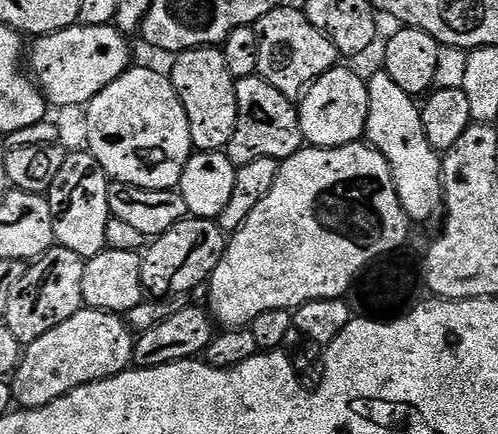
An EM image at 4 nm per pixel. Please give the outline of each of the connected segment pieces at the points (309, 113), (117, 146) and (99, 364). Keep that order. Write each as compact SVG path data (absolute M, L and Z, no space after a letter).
M337 66L308 87L298 111L304 139L313 148L341 148L363 141L368 130L368 85L348 66Z
M129 67L86 106L87 151L116 184L172 190L179 185L186 162L194 155L190 122L171 79L152 68Z
M83 307L74 318L66 318L54 330L46 330L42 338L23 349L20 365L10 380L12 399L21 409L45 408L58 398L70 394L75 388L93 384L99 380L108 380L120 372L129 371L133 363L132 349L134 333L123 315L114 312L99 312L97 308Z

